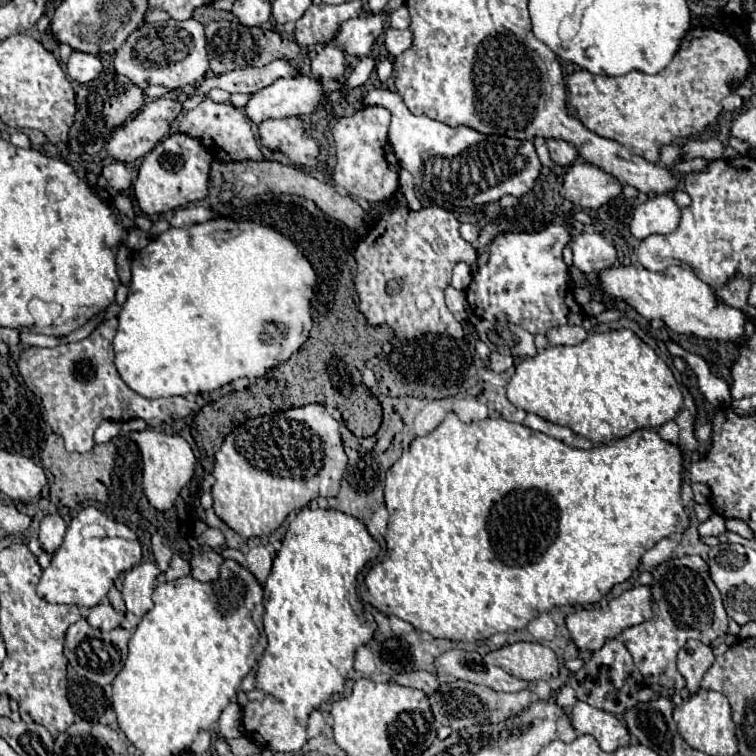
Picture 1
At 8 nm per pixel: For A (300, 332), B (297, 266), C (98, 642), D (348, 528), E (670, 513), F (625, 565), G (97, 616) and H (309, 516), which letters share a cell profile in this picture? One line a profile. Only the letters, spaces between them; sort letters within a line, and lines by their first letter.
A B
C
D H
E F
G

